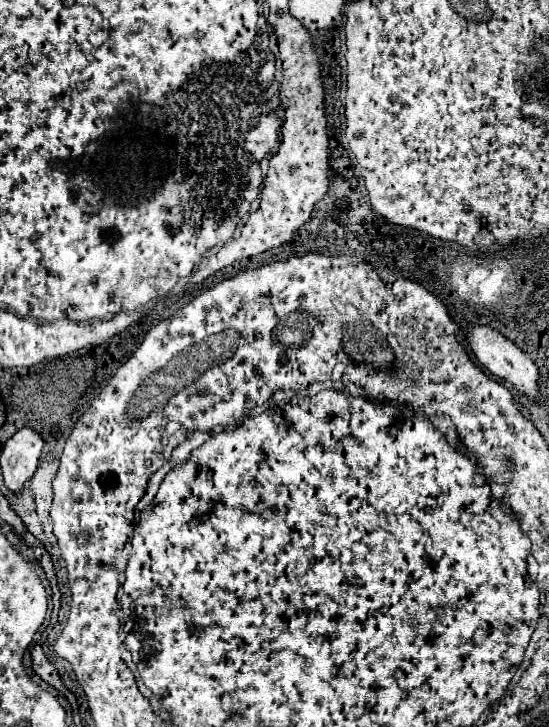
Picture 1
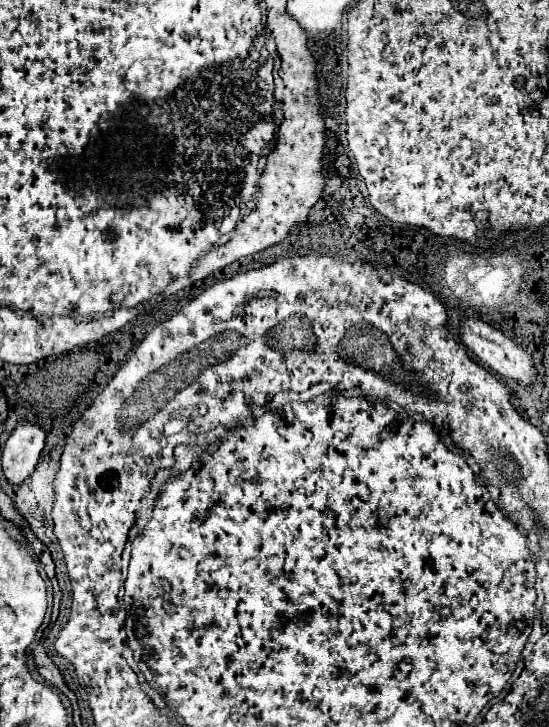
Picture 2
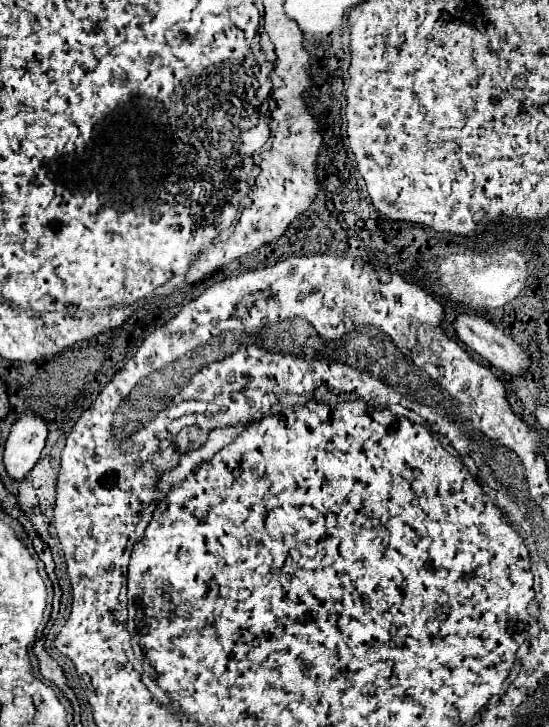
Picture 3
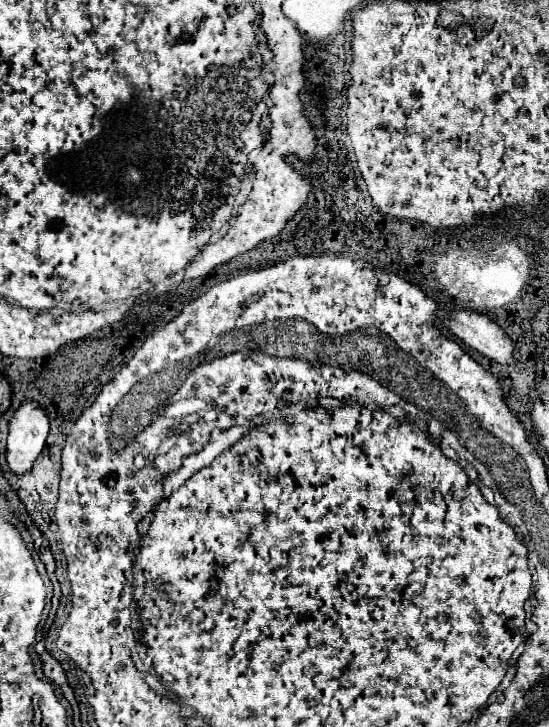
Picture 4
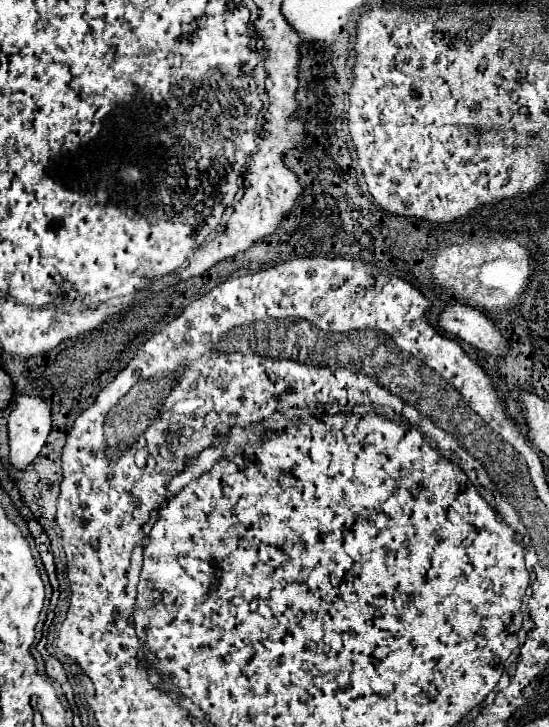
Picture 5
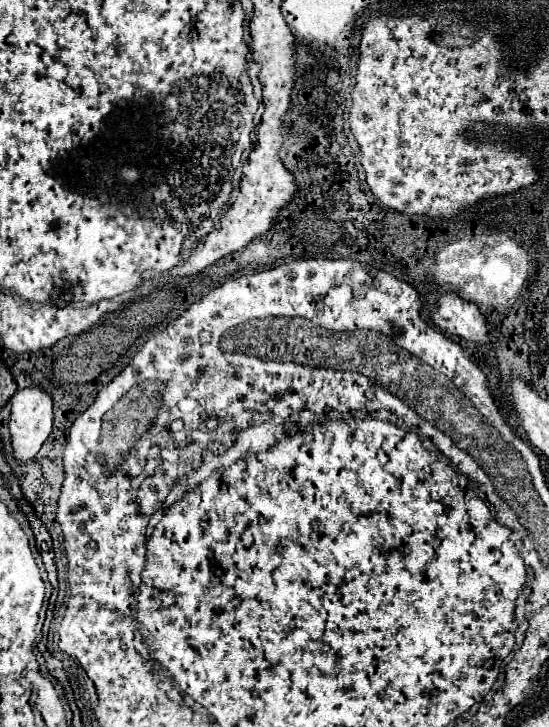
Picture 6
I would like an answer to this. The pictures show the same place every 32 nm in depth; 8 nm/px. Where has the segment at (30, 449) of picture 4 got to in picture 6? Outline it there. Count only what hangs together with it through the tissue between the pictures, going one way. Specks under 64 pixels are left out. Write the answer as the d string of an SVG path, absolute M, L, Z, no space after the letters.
M28 386L18 390L12 400L12 416L10 416L10 434L14 458L26 462L34 458L52 432L54 418L54 402L52 394L40 386Z

